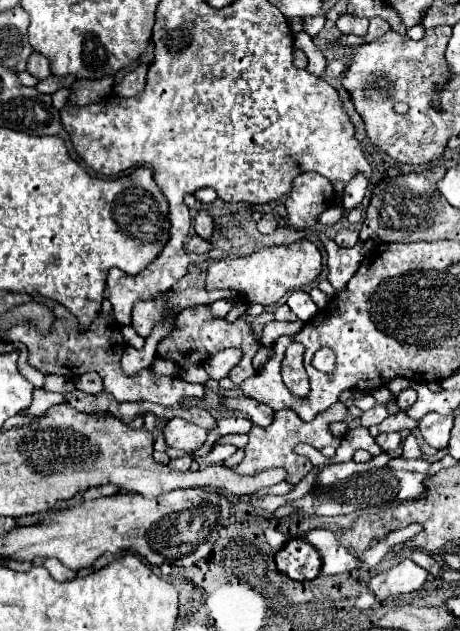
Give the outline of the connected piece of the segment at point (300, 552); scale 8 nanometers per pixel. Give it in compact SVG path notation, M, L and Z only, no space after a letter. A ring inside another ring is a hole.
M296 536L276 554L276 566L292 580L314 580L322 570L322 560L316 548Z

